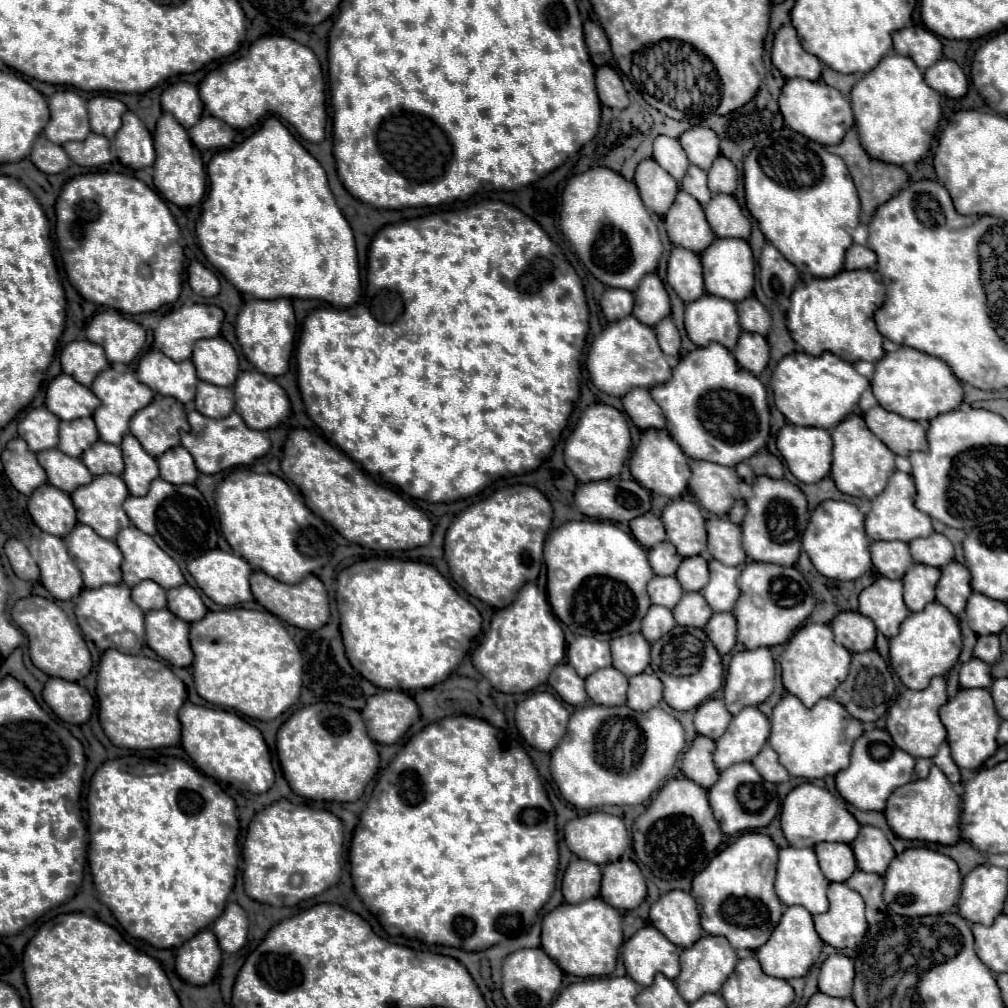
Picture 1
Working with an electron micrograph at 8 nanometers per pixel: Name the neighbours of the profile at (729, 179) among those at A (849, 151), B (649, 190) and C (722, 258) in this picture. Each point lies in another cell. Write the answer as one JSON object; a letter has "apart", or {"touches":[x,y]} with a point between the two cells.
{"A":"apart","B":"apart","C":"apart"}

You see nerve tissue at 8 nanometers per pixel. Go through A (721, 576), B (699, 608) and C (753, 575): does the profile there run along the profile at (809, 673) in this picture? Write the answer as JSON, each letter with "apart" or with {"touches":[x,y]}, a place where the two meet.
{"A":"apart","B":"apart","C":{"touches":[793,633]}}

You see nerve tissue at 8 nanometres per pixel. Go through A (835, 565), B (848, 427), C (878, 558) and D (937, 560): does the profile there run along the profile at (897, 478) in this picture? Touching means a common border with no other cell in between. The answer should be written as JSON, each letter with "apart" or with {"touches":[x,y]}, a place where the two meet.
{"A":{"touches":[864,527]},"B":{"touches":[885,486]},"C":{"touches":[891,540]},"D":{"touches":[921,536]}}

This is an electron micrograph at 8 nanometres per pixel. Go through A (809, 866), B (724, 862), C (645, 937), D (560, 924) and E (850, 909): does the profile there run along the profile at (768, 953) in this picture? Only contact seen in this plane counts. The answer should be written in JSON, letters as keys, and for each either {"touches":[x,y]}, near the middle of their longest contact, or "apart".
{"A":{"touches":[801,906]},"B":{"touches":[772,931]},"C":"apart","D":"apart","E":{"touches":[816,931]}}

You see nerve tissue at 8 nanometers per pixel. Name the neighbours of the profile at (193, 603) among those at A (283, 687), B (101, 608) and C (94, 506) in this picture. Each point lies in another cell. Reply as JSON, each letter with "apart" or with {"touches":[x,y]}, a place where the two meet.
{"A":{"touches":[200,619]},"B":"apart","C":"apart"}

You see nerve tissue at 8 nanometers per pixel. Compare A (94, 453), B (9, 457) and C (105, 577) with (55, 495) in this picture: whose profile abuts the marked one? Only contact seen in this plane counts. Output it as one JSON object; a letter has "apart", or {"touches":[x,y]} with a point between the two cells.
{"A":"apart","B":{"touches":[36,487]},"C":{"touches":[71,530]}}

